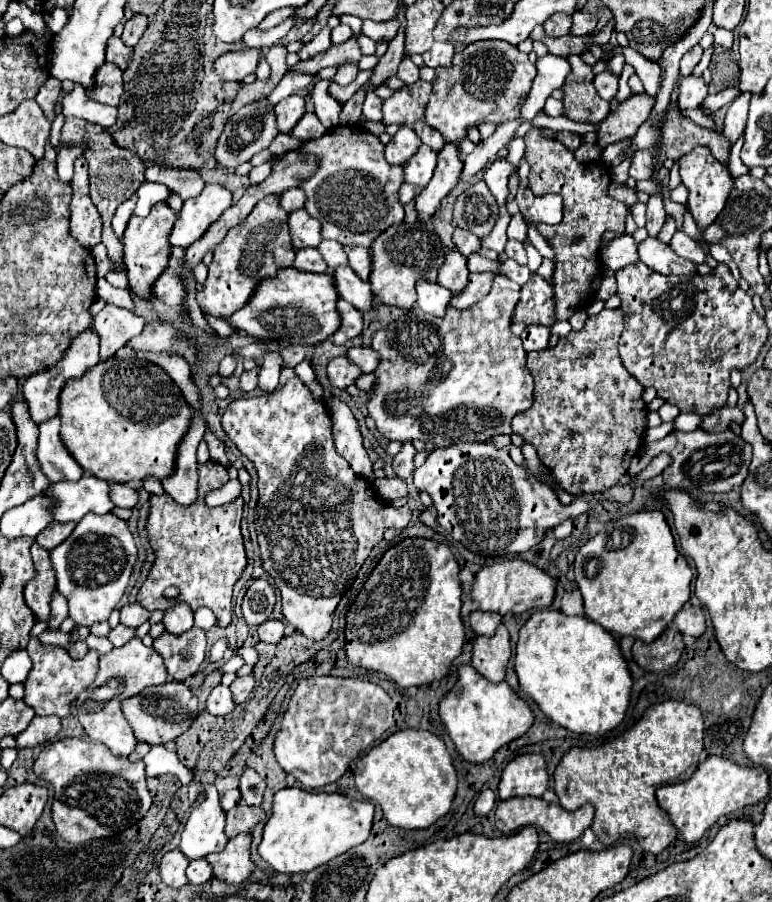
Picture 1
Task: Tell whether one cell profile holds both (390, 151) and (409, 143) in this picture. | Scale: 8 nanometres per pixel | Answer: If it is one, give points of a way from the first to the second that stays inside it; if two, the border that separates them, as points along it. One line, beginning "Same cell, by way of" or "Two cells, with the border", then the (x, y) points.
Same cell, by way of (408, 140)

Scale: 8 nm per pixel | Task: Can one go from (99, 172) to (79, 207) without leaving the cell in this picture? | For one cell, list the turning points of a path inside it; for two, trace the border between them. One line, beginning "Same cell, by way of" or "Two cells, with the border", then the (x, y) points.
Two cells, with the border (83, 156), (89, 166), (89, 195), (94, 206), (98, 209), (101, 221), (103, 222), (101, 242)

